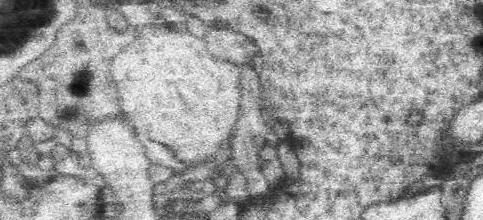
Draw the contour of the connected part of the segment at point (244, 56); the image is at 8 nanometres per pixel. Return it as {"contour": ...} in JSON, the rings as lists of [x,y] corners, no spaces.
{"contour":[[[219,25],[209,27],[205,41],[211,55],[219,55],[219,59],[231,59],[235,63],[247,63],[257,51],[247,35]]]}

